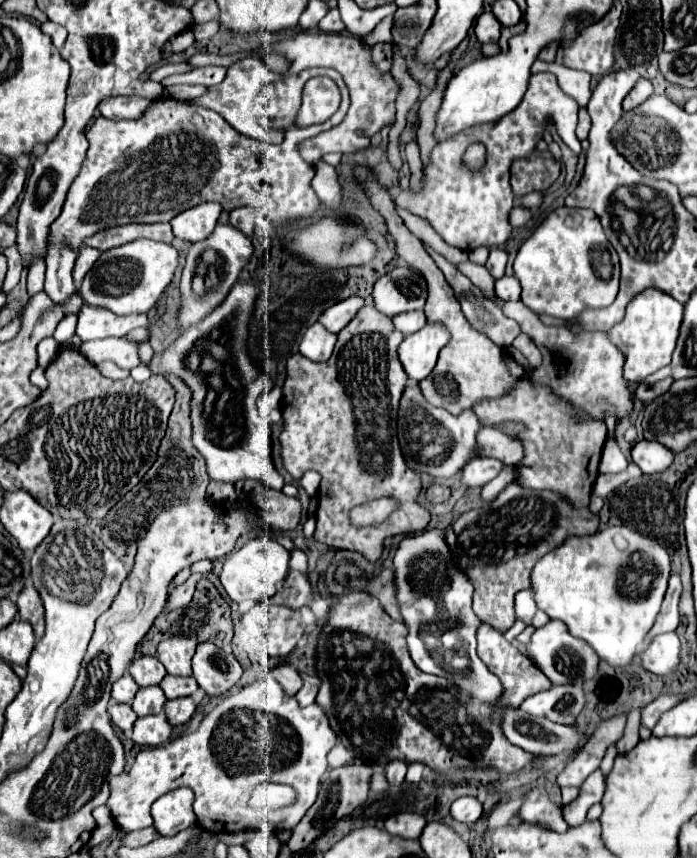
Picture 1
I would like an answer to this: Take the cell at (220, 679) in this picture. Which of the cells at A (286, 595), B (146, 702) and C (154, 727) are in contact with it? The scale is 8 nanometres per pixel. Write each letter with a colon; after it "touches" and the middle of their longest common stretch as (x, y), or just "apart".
A: apart
B: apart
C: apart

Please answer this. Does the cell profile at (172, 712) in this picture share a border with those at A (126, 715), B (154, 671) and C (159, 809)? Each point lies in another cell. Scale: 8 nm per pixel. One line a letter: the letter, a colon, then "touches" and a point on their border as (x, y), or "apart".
A: apart
B: apart
C: apart

